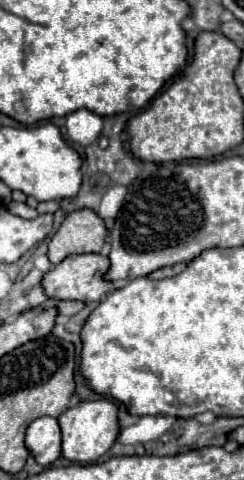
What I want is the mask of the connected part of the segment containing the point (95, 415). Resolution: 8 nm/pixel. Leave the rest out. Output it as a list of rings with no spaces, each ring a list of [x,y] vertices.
[[[108,398],[88,400],[80,402],[72,408],[68,408],[60,418],[62,428],[62,456],[72,462],[94,462],[100,456],[104,456],[112,444],[116,442],[120,434],[120,422],[118,422],[118,406]]]

